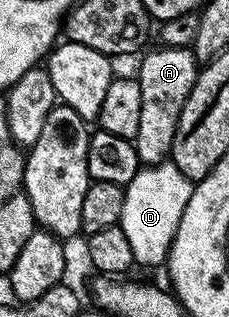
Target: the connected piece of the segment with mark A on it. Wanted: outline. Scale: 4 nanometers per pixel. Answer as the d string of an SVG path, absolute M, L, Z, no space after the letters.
M153 48L142 57L144 60L140 62L137 73L141 86L141 126L137 126L133 143L139 163L143 166L162 164L170 157L179 115L199 77L201 67L191 48Z

